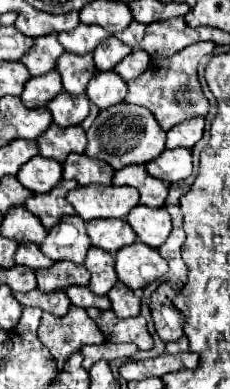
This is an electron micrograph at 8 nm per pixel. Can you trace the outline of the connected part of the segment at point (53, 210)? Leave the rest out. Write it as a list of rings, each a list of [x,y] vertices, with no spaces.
[[[61,179],[59,185],[55,185],[55,189],[51,189],[49,193],[41,193],[41,195],[31,195],[25,201],[25,207],[39,217],[39,221],[43,223],[43,227],[51,229],[53,225],[59,223],[61,217],[65,215],[75,215],[75,209],[67,203],[65,195],[67,191],[75,189],[77,181],[65,181]]]

